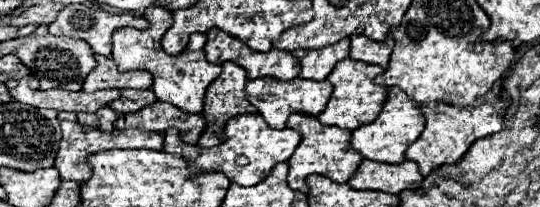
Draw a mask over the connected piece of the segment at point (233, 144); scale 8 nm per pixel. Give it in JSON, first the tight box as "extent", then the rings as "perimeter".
{"extent":[165,114,301,186],"perimeter":[[[243,114],[243,116],[229,120],[225,126],[225,134],[227,134],[227,140],[221,142],[219,146],[201,148],[201,146],[185,144],[179,138],[177,128],[169,128],[165,132],[165,152],[187,158],[191,162],[189,170],[193,170],[193,172],[215,170],[215,172],[223,172],[231,182],[235,182],[239,186],[255,186],[269,176],[269,172],[273,170],[275,164],[287,162],[301,142],[301,134],[297,130],[291,130],[291,128],[275,130],[269,124],[265,124],[265,120],[259,114],[251,114],[251,116]]]}

